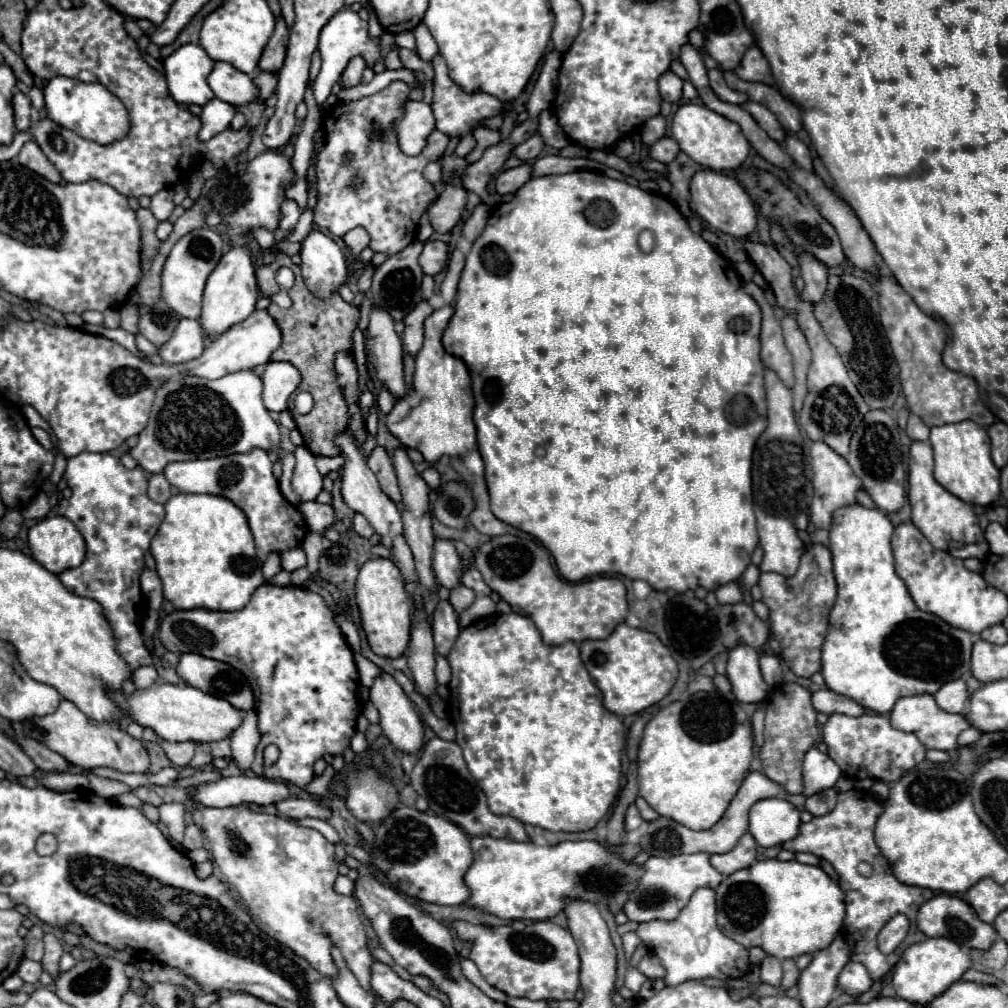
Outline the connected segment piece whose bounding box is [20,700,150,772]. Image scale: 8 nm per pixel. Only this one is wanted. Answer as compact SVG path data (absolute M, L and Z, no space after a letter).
M62 700L58 710L48 716L40 716L40 718L36 716L36 718L22 720L20 736L38 740L46 748L52 748L54 752L62 754L74 766L80 766L86 770L106 766L118 772L146 772L150 766L148 752L144 750L140 740L134 740L132 736L128 736L124 730L118 730L110 722L96 722L88 718L70 700Z

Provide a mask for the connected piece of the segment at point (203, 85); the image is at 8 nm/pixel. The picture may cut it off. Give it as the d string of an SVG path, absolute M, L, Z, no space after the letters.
M186 44L164 60L168 94L178 104L204 106L214 98L206 78L214 60L198 44Z

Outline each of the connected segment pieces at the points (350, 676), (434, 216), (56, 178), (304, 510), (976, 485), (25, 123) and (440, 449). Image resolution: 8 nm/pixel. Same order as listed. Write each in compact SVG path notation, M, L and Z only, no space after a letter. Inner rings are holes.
M264 582L256 588L244 610L226 614L210 610L176 610L164 616L158 636L164 648L170 652L196 652L200 656L220 660L232 665L246 678L256 700L254 710L258 716L258 730L262 732L260 744L256 746L256 758L252 762L252 772L256 776L284 780L304 788L312 780L312 768L318 758L342 756L350 746L350 740L356 734L356 718L362 712L362 700L356 694L360 688L358 670L346 638L334 622L334 612L320 594L304 586L280 588ZM268 744L276 744L280 756L276 764L264 768L262 752Z
M446 184L438 200L428 208L428 216L434 232L438 234L450 232L460 222L464 208L466 208L466 190Z
M30 140L30 142L24 144L24 148L22 148L20 154L18 154L18 162L24 164L26 168L34 170L36 174L44 176L46 180L52 180L54 184L60 184L60 182L62 182L62 176L60 176L58 170L48 162L48 158L44 156L44 152L40 150L40 146L38 146L34 140Z
M304 502L300 504L300 514L304 516L306 524L308 524L308 530L316 532L316 534L322 534L324 528L332 526L336 516L334 516L334 508L332 504L320 504L320 502Z
M972 420L942 424L930 428L930 444L934 448L934 478L948 492L970 504L988 506L1000 496L1000 470L990 458L990 440L982 426Z
M16 92L14 94L14 122L16 122L16 128L22 132L22 130L28 130L30 128L30 100L26 98L26 94L22 92Z
M452 306L434 310L424 322L424 346L416 356L414 390L398 400L386 416L386 430L396 436L406 448L422 452L426 462L436 462L440 456L462 456L476 448L476 428L472 422L474 398L470 374L460 358L448 354L442 346L442 332L454 314Z

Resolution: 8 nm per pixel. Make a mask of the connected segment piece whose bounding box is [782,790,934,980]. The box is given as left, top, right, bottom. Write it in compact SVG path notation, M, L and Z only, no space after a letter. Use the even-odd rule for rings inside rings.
M848 790L848 792L840 792L838 794L838 802L836 802L836 808L826 814L826 816L820 816L820 818L812 818L808 824L800 824L800 832L794 840L788 840L782 844L782 848L786 850L792 850L792 852L810 852L826 862L830 862L834 866L834 870L840 874L840 888L844 890L846 894L846 918L844 918L844 938L848 940L848 946L852 950L852 958L860 964L864 964L868 968L868 974L872 976L872 980L880 980L884 974L888 974L894 964L898 962L898 958L902 956L904 948L916 944L920 940L920 930L912 924L910 926L910 932L906 936L906 940L902 942L902 946L892 952L890 956L884 956L878 946L876 946L876 936L878 932L884 928L884 924L894 916L894 914L906 914L910 922L914 922L920 906L924 902L928 902L934 892L932 890L926 890L926 888L916 888L916 886L906 886L902 884L900 880L894 878L892 870L890 870L890 864L884 860L882 852L878 850L876 842L874 842L874 824L878 820L878 816L882 814L882 804L874 798L872 792L868 790Z

